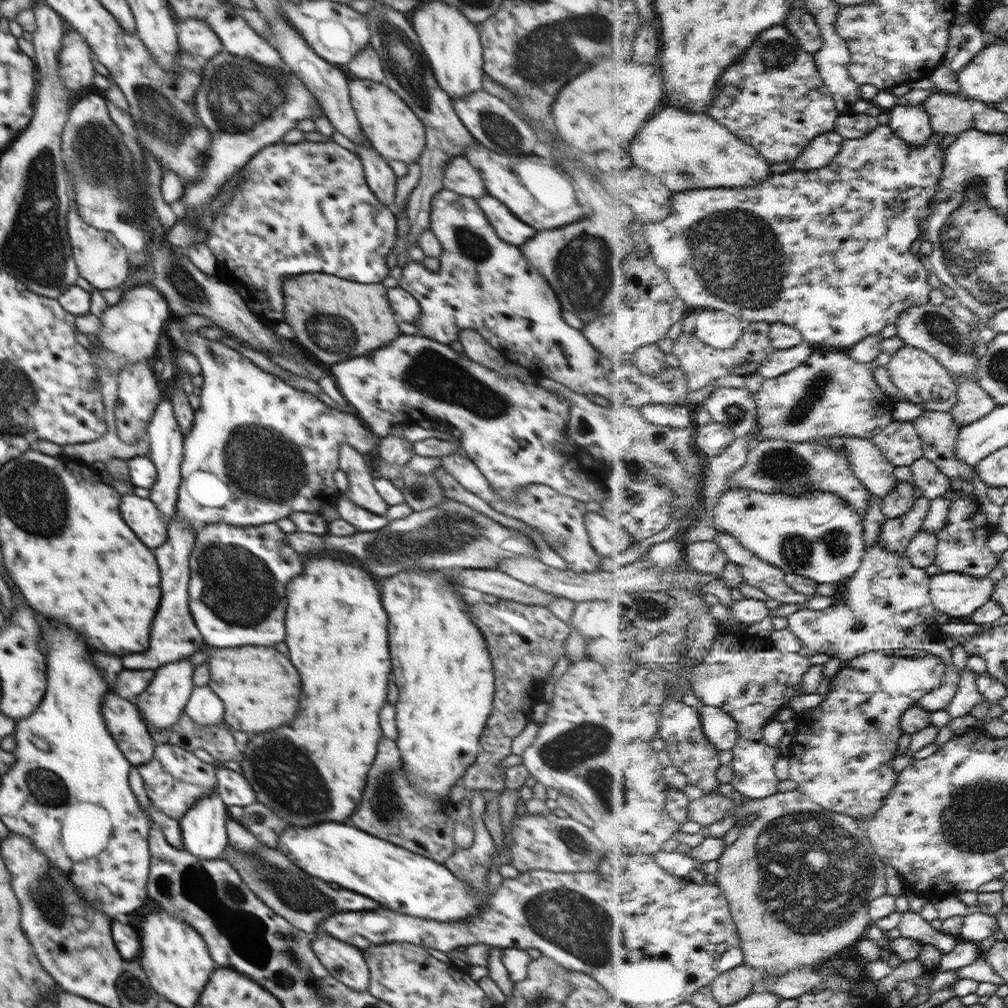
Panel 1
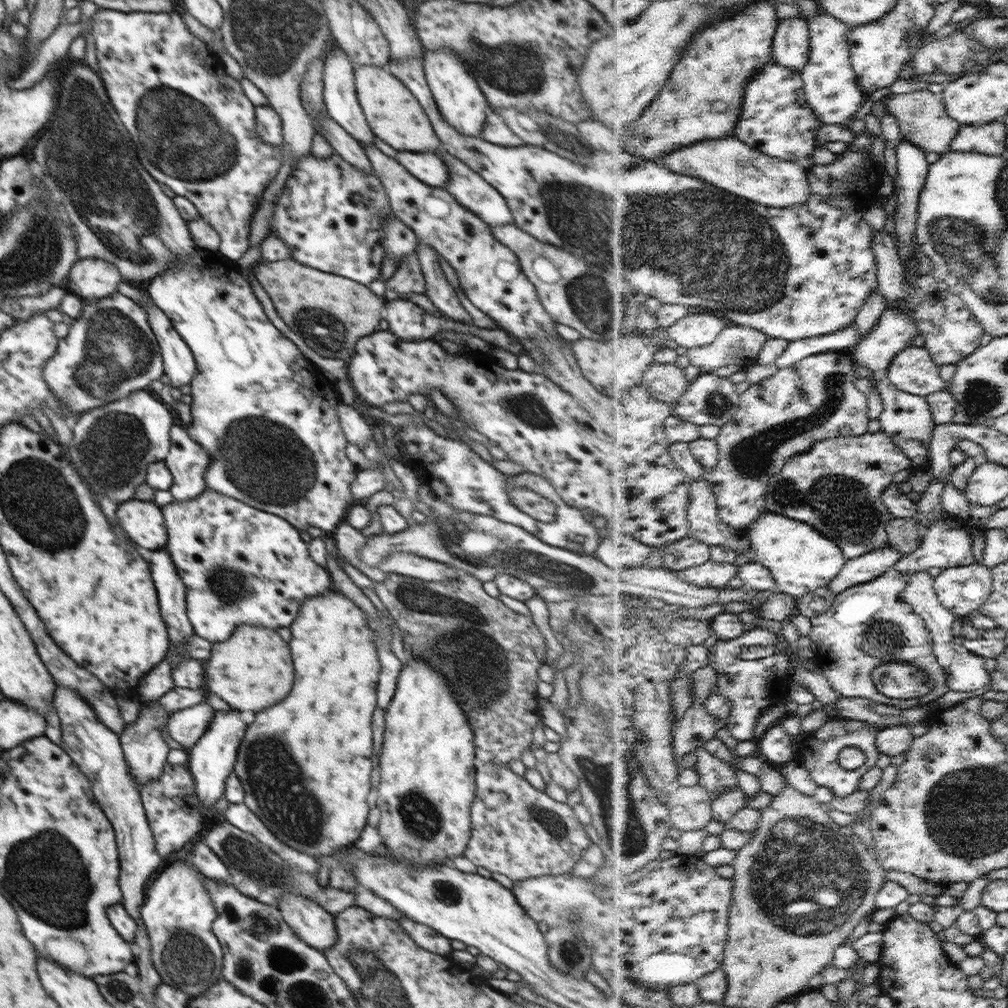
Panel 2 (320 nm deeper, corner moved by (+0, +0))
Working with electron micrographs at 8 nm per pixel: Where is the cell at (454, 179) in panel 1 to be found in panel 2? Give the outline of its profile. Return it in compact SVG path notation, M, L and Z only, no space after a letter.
M441 150L424 153L397 151L395 159L422 182L433 187L445 188L449 174Z

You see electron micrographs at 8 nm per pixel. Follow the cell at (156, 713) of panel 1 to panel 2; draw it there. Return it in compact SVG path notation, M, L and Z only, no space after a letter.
M158 700L148 701L146 704L142 703L138 719L132 724L127 724L124 732L119 736L128 769L130 769L130 774L133 776L139 791L149 780L159 778L164 765L166 765L170 748L162 738L162 729L168 728L170 715L158 705Z

